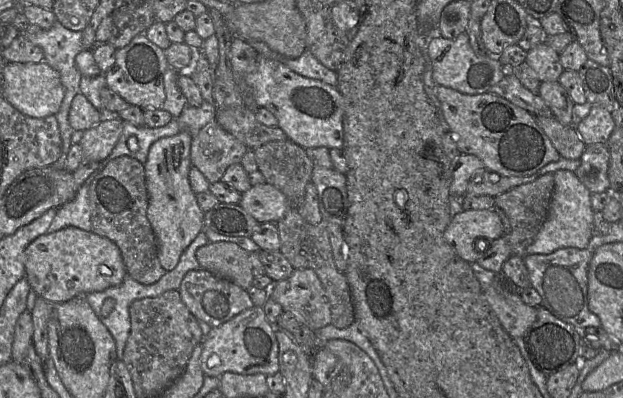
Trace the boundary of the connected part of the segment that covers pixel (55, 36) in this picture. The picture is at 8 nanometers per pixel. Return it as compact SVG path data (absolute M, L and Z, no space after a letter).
M57 20L53 24L53 26L48 30L41 30L37 34L29 34L26 32L20 32L19 35L22 35L25 39L33 43L34 45L39 46L44 52L44 62L58 71L60 75L61 83L65 90L65 95L60 106L59 111L55 115L59 124L61 140L62 140L62 148L61 148L61 155L58 160L52 165L56 169L64 169L65 168L65 161L67 158L67 154L71 147L71 138L74 132L73 128L69 124L69 112L71 108L72 101L74 97L78 93L82 93L90 103L104 116L105 119L118 119L118 113L111 113L102 105L101 98L100 98L100 90L107 86L105 74L99 74L94 77L84 76L81 75L78 68L75 64L75 57L79 52L83 49L82 45L82 32L78 31L71 31L63 27Z

